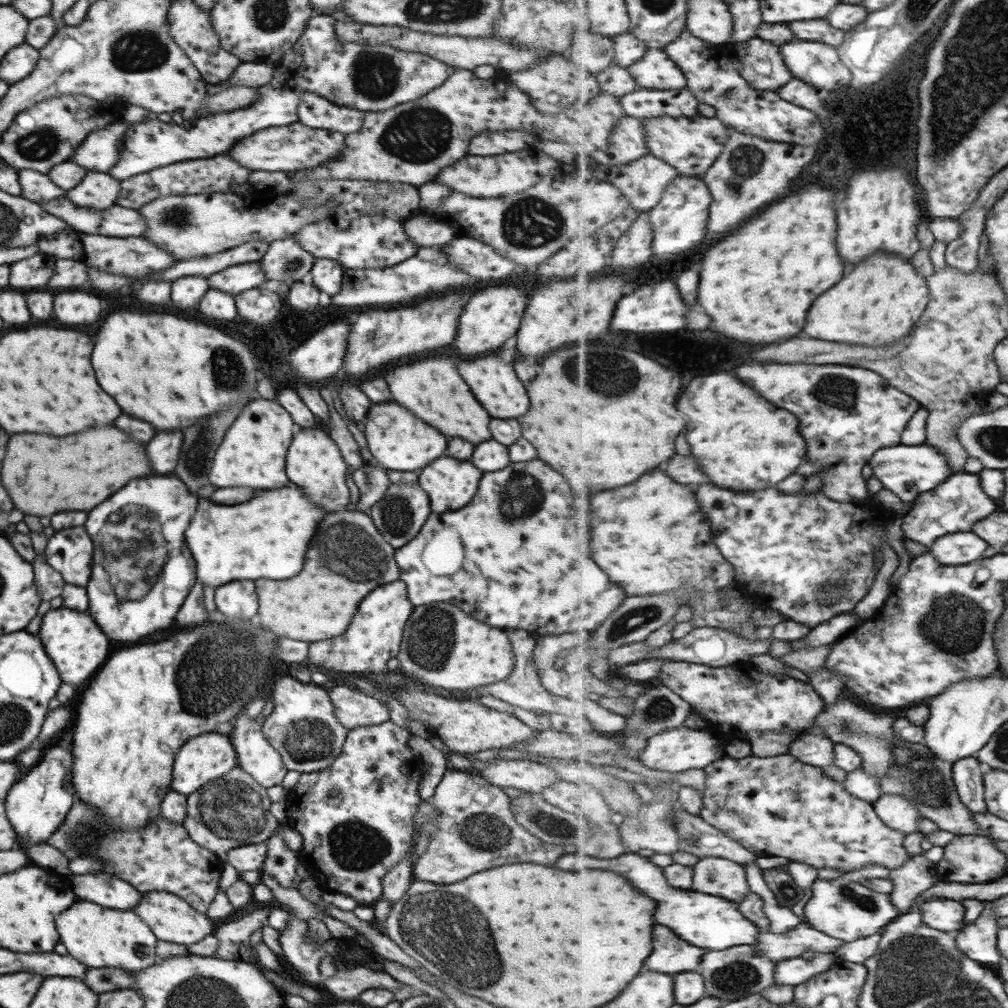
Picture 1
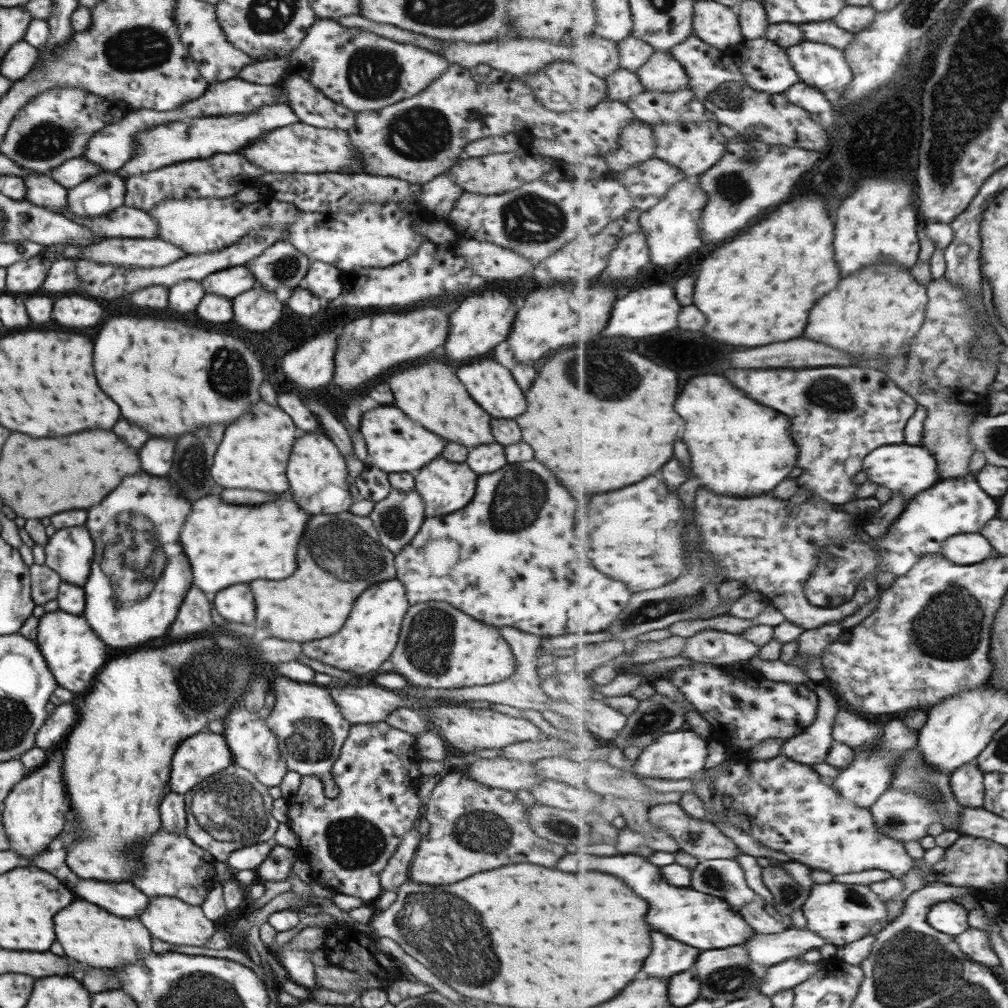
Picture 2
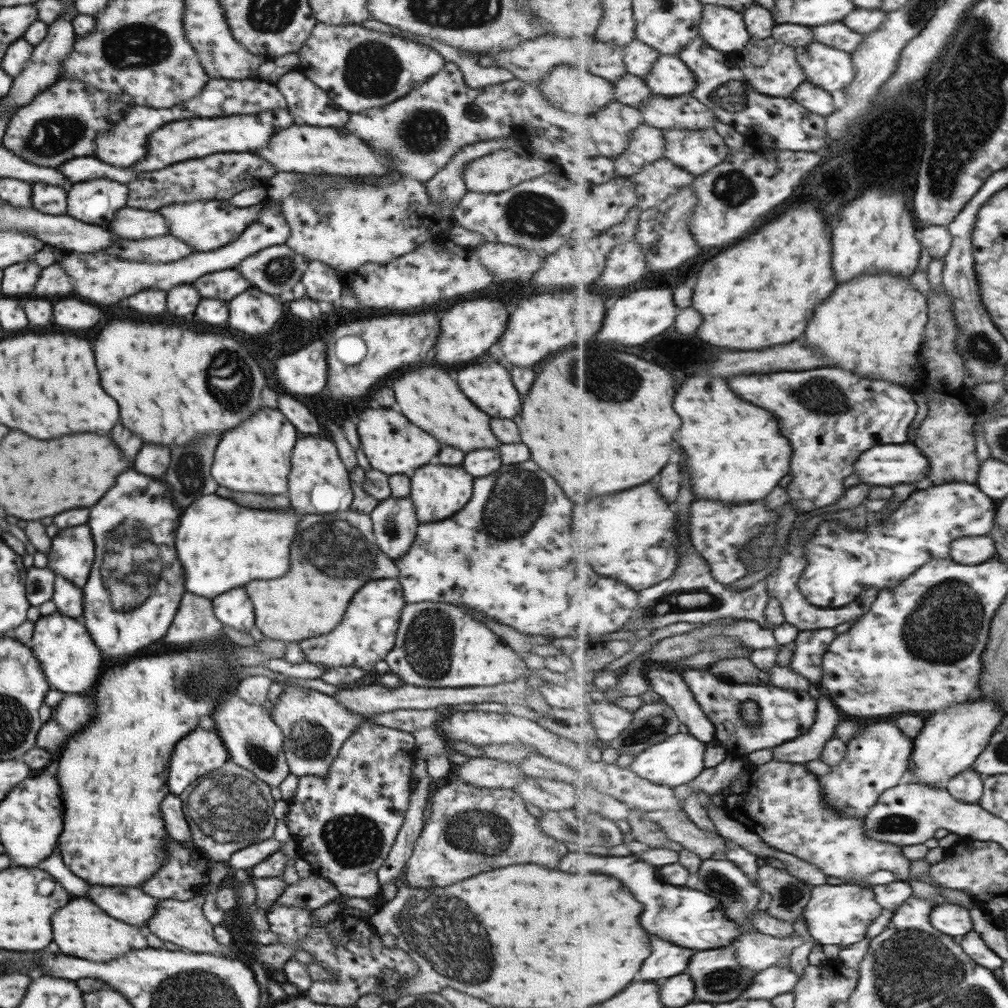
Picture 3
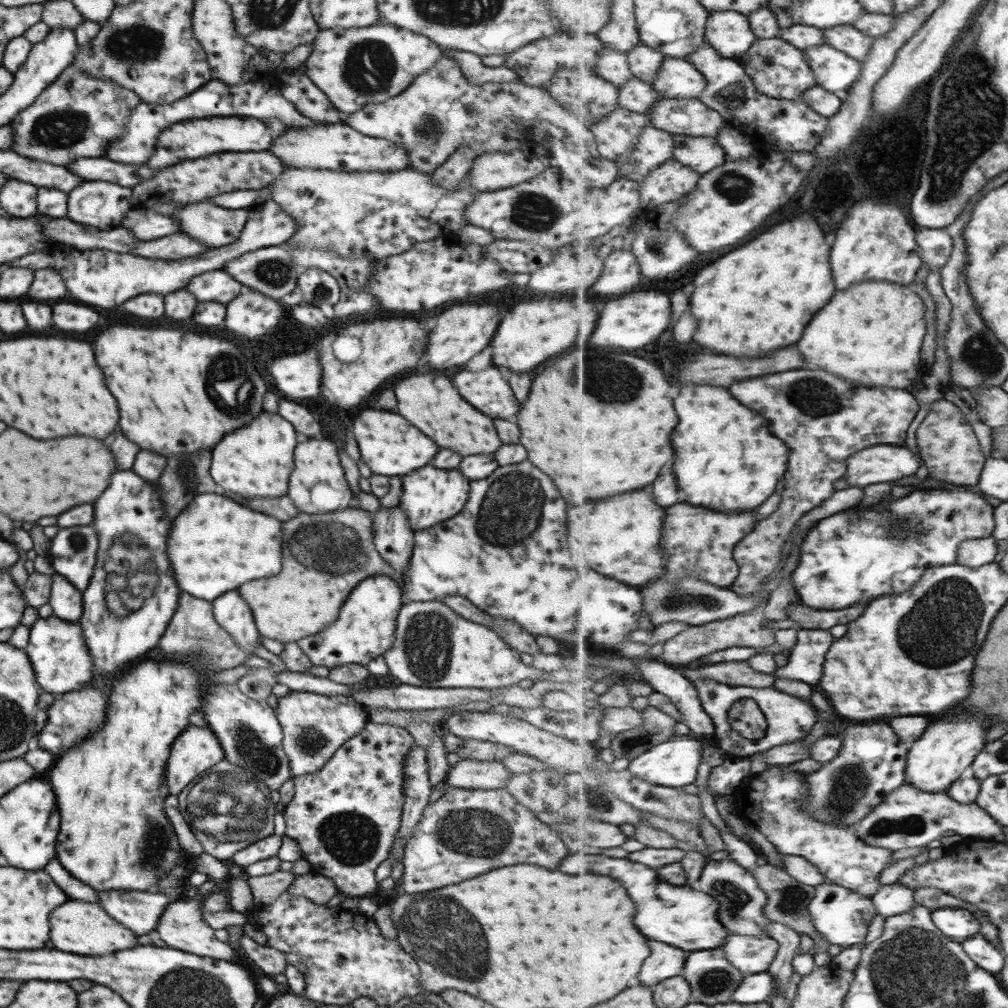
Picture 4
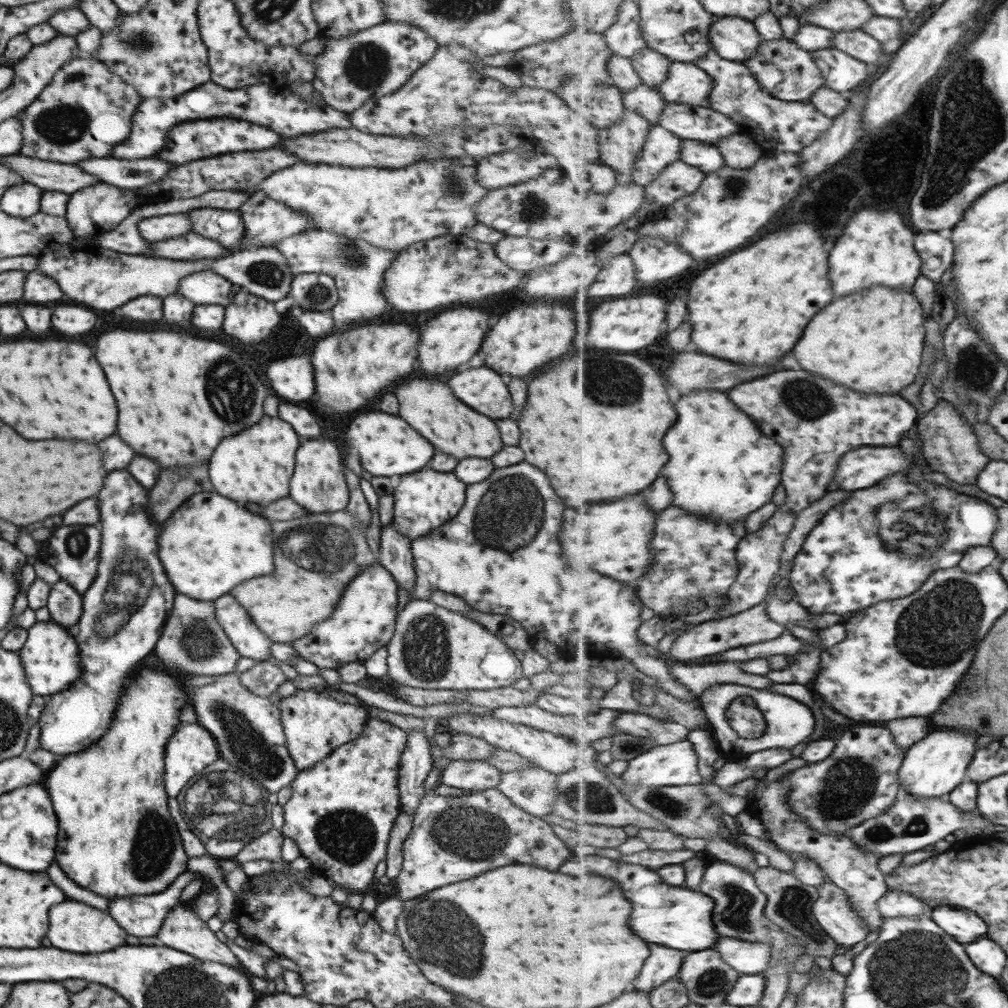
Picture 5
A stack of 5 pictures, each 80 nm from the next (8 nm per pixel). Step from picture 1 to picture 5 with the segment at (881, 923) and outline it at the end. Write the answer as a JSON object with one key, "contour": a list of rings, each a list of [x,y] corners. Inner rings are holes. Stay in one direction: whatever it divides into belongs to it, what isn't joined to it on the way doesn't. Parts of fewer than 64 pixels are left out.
{"contour":[[[833,883],[818,886],[820,895],[812,906],[812,913],[820,928],[839,945],[852,948],[870,933],[868,922],[856,911],[848,894]]]}

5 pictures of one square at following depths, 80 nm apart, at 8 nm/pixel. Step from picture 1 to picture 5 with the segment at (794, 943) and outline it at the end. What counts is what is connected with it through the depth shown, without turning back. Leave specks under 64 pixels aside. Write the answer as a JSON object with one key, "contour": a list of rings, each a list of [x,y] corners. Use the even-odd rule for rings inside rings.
{"contour":[[[720,937],[715,946],[724,960],[743,975],[757,975],[764,972],[772,959],[771,943],[741,940],[735,937]]]}

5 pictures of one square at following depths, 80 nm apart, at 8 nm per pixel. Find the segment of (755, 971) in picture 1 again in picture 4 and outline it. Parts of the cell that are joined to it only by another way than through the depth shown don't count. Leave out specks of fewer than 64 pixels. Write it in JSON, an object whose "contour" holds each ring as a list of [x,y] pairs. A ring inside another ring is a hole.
{"contour":[[[721,947],[697,952],[692,951],[681,974],[691,984],[692,1003],[701,1002],[710,1007],[717,1004],[731,1003],[733,1001],[733,993],[741,987],[743,979],[749,975],[749,973],[733,966]]]}

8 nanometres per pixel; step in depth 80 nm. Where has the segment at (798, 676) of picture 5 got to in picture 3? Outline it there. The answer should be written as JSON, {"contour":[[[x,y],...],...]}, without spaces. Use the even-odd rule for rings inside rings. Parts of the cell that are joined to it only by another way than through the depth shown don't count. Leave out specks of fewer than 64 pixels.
{"contour":[[[823,628],[823,630],[807,630],[796,632],[797,650],[793,656],[793,668],[809,678],[811,682],[817,682],[823,678],[823,656],[829,650],[829,644],[837,638],[835,628]]]}

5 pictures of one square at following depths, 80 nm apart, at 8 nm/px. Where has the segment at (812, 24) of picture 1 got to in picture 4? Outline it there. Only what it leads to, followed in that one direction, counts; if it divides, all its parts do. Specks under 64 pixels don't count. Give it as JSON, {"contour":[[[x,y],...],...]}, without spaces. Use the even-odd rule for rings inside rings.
{"contour":[[[840,26],[825,29],[825,41],[830,46],[845,52],[859,62],[867,60],[869,50],[875,44],[875,40],[854,28],[854,26]]]}

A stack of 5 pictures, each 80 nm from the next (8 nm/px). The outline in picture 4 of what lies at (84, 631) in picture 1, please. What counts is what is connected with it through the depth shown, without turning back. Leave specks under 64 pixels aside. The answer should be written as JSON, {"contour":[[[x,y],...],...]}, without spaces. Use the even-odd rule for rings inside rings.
{"contour":[[[52,614],[47,618],[38,617],[29,627],[29,641],[23,650],[29,657],[33,667],[34,679],[41,692],[52,695],[62,695],[66,692],[77,691],[85,686],[93,676],[93,661],[85,642],[81,638],[81,627],[78,622],[67,622]]]}

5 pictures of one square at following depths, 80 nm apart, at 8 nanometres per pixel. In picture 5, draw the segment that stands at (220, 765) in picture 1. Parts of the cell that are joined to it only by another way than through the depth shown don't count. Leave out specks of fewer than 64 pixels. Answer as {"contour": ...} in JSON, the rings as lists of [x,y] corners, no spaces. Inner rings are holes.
{"contour":[[[180,723],[177,732],[165,746],[165,774],[163,782],[166,795],[175,798],[181,788],[219,757],[214,738],[199,724]]]}

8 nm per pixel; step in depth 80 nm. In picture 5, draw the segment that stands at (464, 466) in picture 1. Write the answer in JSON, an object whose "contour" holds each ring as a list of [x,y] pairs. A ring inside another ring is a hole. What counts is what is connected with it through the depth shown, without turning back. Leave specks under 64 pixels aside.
{"contour":[[[419,470],[399,478],[392,494],[394,498],[391,524],[395,530],[413,542],[425,534],[434,531],[445,520],[453,518],[463,504],[465,498],[465,484],[459,482],[451,472],[433,472],[433,470]]]}

